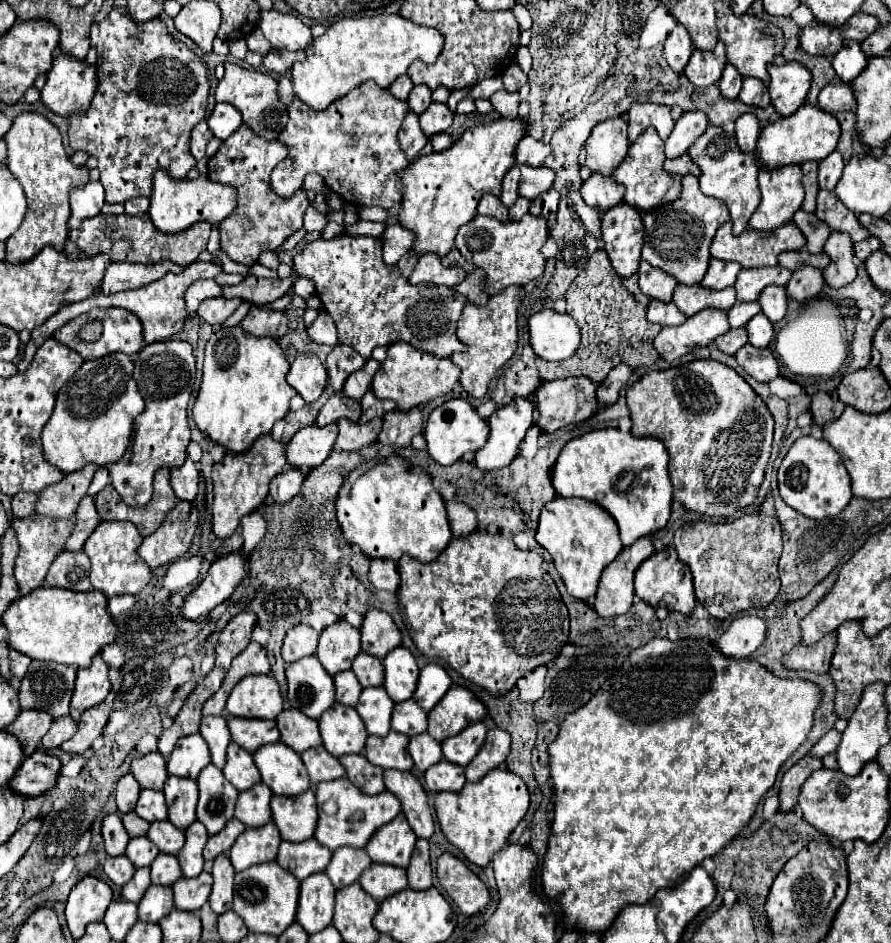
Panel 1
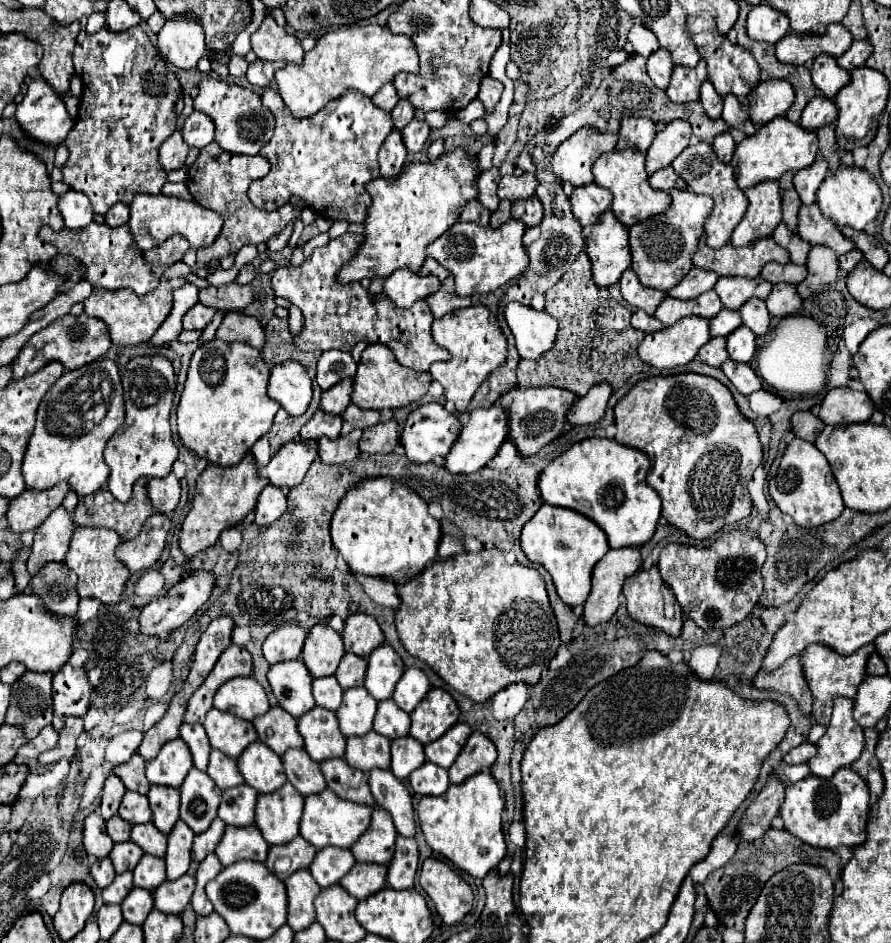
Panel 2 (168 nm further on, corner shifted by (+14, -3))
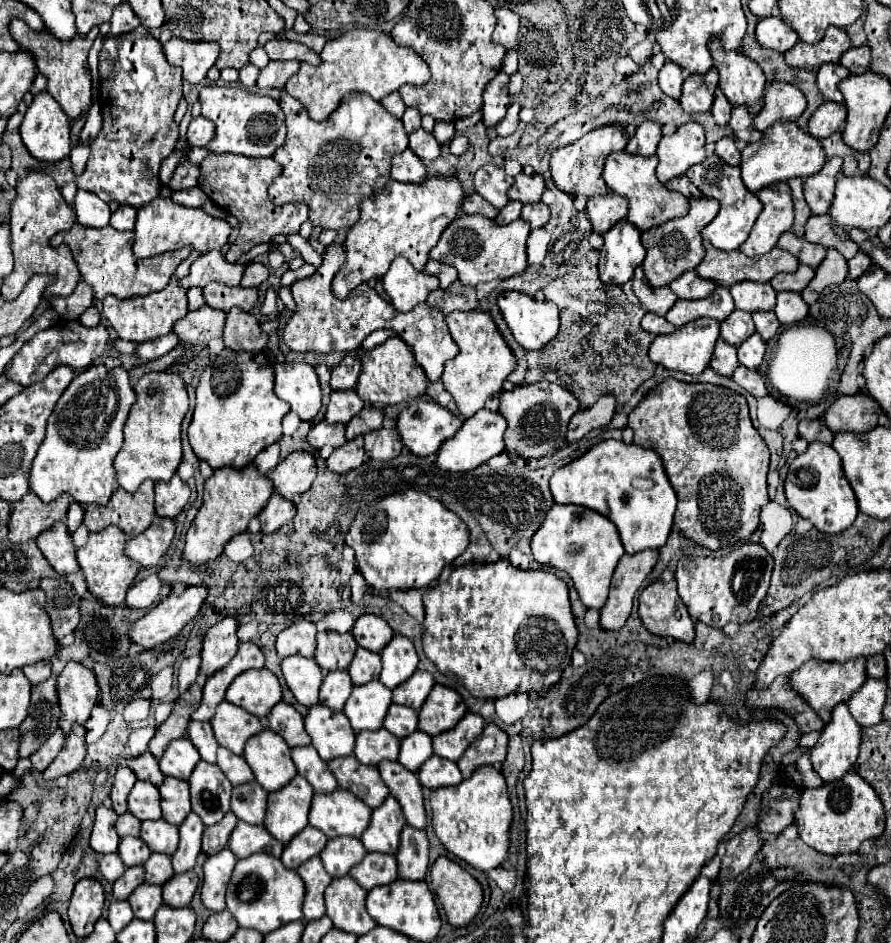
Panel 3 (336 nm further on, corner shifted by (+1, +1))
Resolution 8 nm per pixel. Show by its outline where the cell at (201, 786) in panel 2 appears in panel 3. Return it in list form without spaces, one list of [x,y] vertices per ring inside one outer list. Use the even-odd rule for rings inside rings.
[[[200,760],[188,784],[192,794],[192,810],[202,818],[204,826],[218,824],[230,810],[230,780],[222,776],[216,764]]]

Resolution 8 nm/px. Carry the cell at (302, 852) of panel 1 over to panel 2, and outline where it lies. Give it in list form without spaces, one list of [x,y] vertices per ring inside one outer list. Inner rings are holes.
[[[297,836],[287,844],[271,846],[269,848],[269,858],[267,858],[265,864],[267,864],[269,870],[273,870],[280,880],[284,881],[293,872],[309,868],[309,864],[315,858],[315,852],[317,850],[313,848],[313,844],[309,844],[307,840]]]

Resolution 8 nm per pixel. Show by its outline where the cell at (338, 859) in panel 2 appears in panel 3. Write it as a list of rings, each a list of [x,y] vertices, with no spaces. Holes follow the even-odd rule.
[[[340,836],[340,838],[328,840],[320,858],[322,858],[326,872],[332,878],[340,878],[340,876],[346,876],[350,868],[354,868],[354,864],[358,864],[366,854],[368,852],[358,838]]]

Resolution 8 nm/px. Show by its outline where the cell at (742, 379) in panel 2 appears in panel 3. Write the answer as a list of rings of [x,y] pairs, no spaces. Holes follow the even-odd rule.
[[[738,366],[732,374],[734,382],[740,384],[744,390],[748,390],[752,396],[760,398],[760,396],[766,396],[768,394],[768,388],[766,388],[766,382],[762,378],[762,374],[758,370],[748,370],[748,368],[742,368]]]

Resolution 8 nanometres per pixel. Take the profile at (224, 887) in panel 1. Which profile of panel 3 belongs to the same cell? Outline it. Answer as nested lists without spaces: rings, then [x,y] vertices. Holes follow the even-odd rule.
[[[224,848],[222,852],[208,856],[208,860],[204,862],[204,882],[200,892],[202,892],[202,904],[208,910],[220,912],[226,908],[224,894],[234,864],[236,864],[236,856],[232,854],[230,848]]]

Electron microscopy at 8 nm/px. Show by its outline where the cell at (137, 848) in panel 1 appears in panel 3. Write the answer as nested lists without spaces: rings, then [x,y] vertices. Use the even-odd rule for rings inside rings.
[[[122,838],[118,854],[126,866],[140,866],[152,852],[140,838]]]

